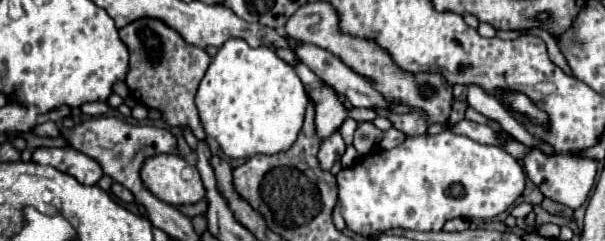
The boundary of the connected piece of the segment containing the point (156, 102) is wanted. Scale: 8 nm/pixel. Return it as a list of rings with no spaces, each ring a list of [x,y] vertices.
[[[138,18],[124,28],[120,28],[120,38],[130,52],[130,72],[126,76],[126,86],[136,102],[146,104],[162,112],[168,126],[190,128],[198,140],[206,140],[206,132],[200,124],[198,110],[194,104],[196,90],[212,62],[204,48],[188,44],[174,28],[158,18]]]

